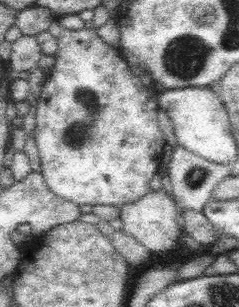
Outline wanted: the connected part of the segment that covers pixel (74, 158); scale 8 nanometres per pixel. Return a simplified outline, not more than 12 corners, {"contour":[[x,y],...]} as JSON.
{"contour":[[62,27],[36,104],[46,186],[133,203],[167,158],[126,53]]}

